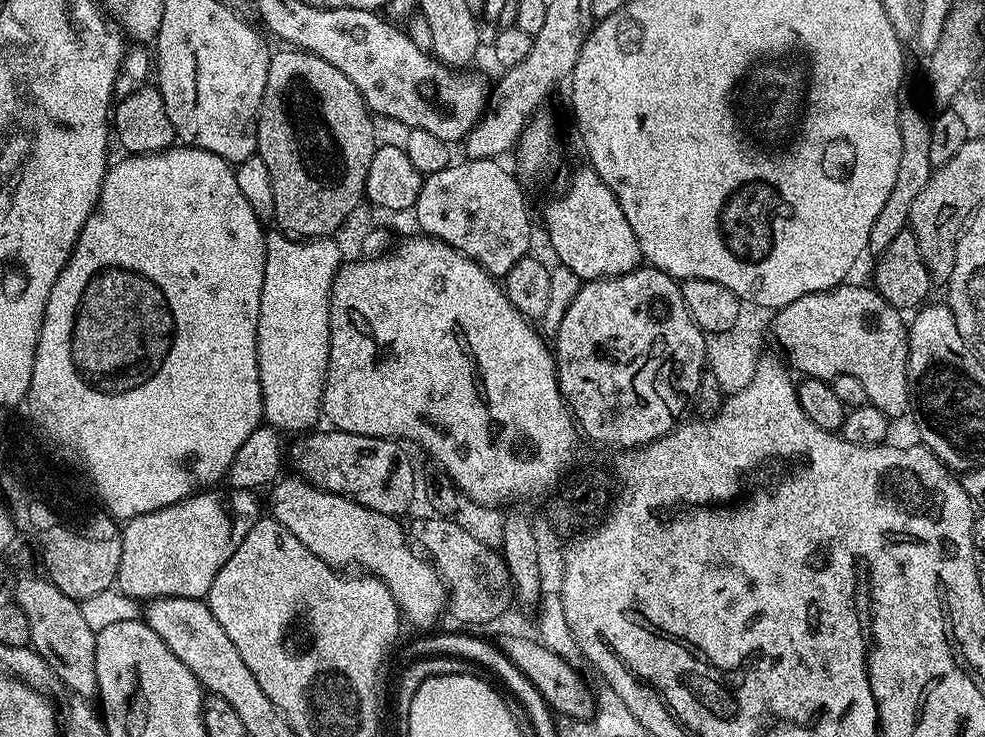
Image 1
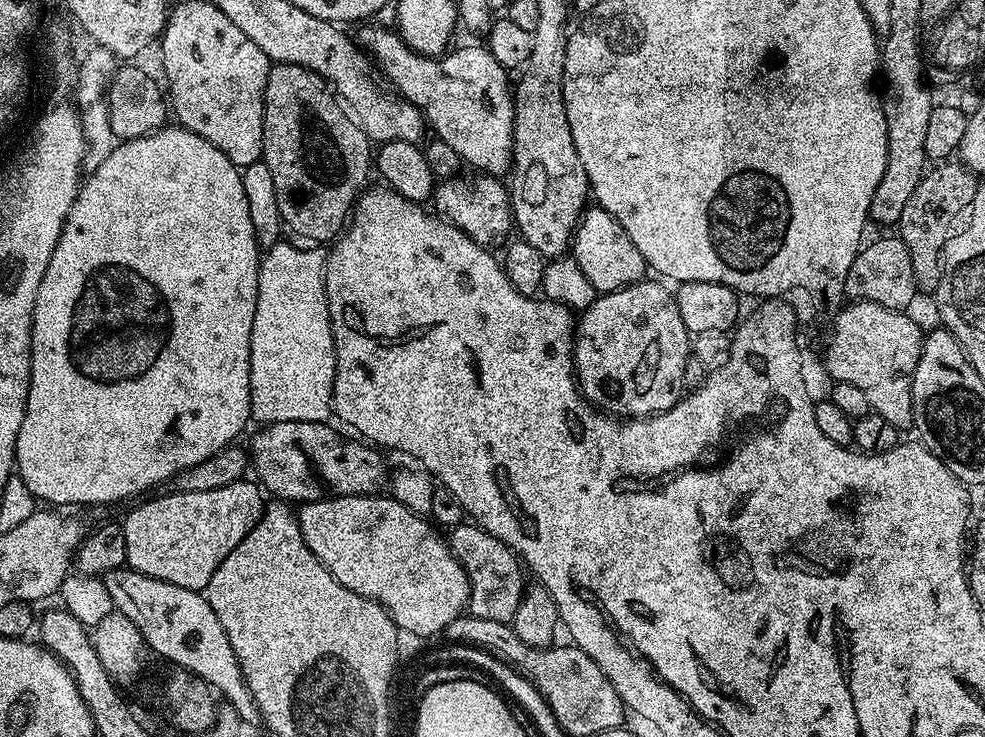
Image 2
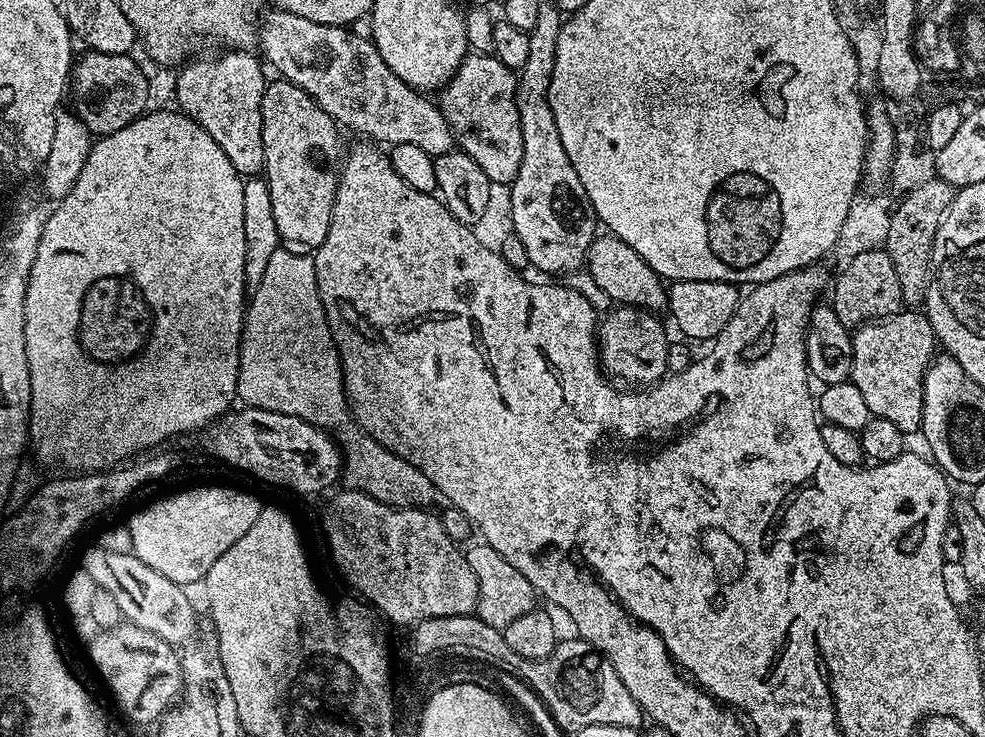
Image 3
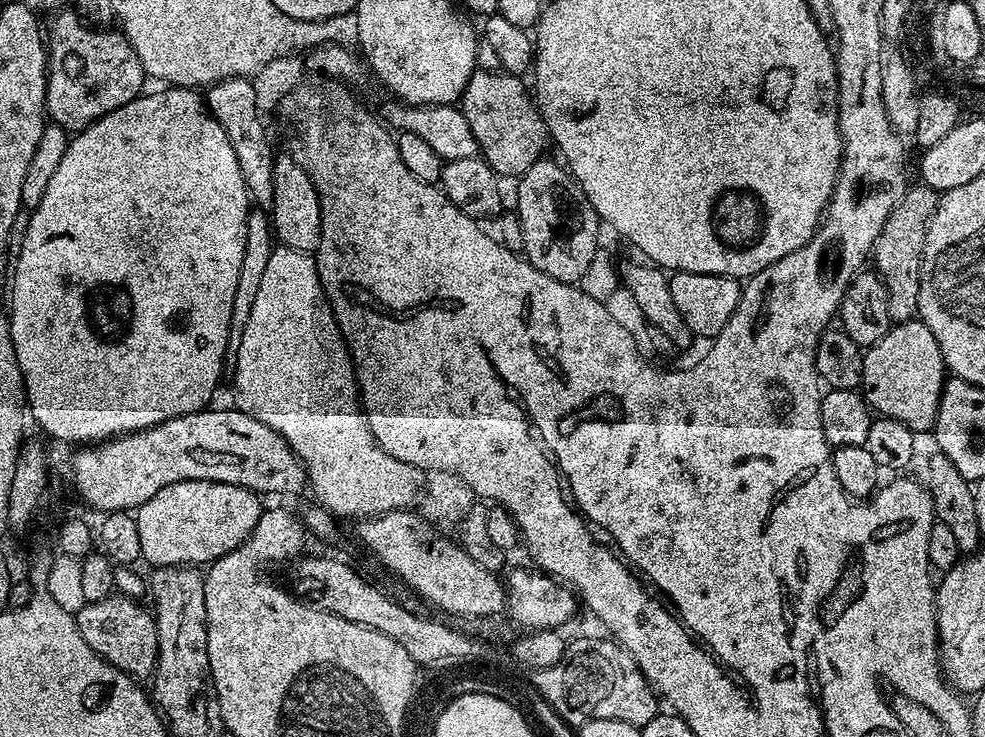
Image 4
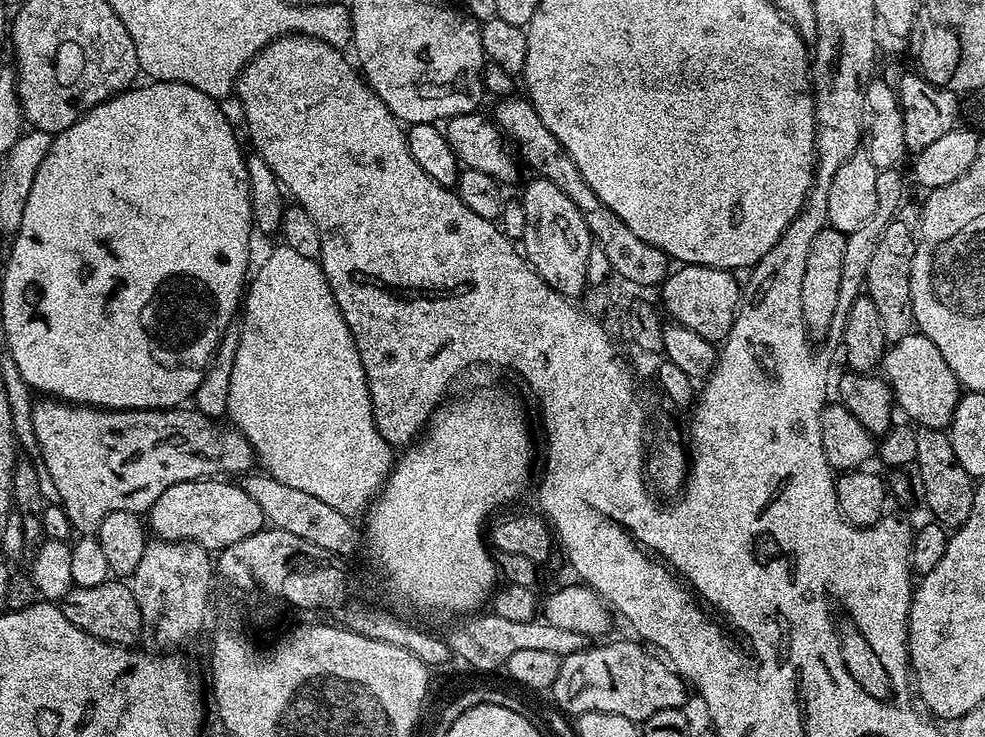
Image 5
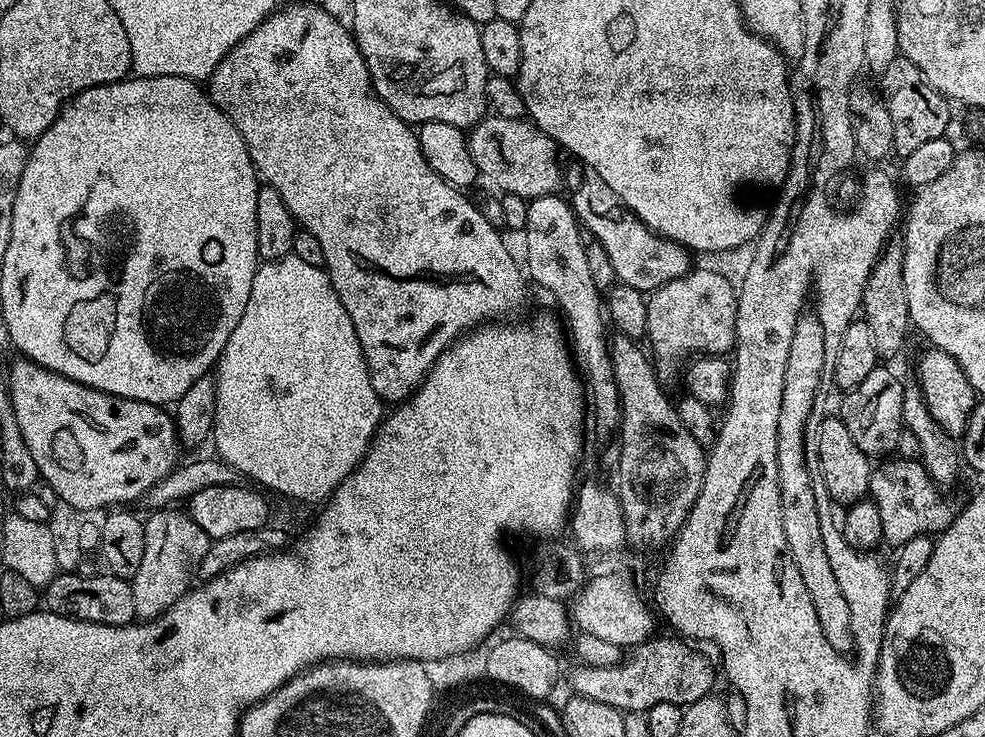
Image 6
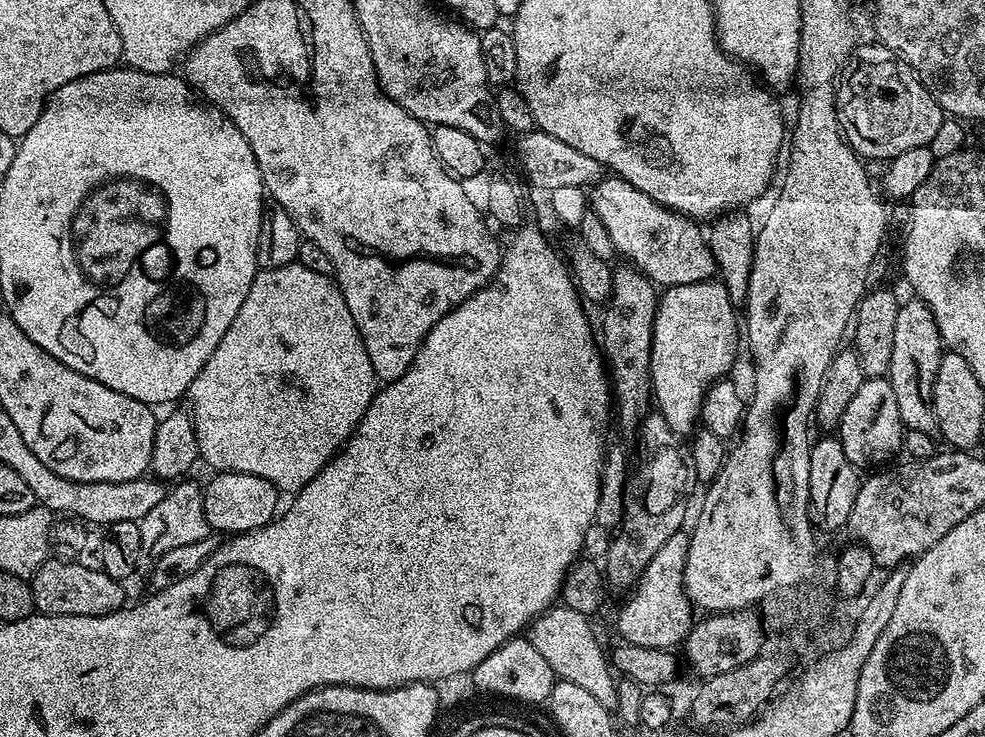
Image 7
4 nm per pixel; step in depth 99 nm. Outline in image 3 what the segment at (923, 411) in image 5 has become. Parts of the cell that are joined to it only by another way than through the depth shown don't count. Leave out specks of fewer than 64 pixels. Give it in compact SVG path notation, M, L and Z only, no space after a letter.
M901 310L897 316L863 324L852 332L852 383L862 390L873 416L894 422L905 434L920 432L924 375L937 355L936 335L920 310Z

